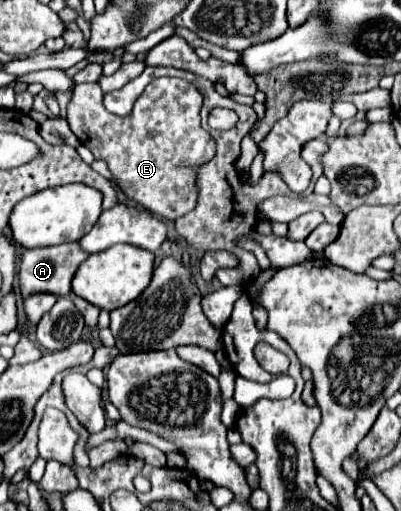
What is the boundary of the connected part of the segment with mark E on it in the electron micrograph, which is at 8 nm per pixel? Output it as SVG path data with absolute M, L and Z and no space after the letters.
M159 77L153 79L139 95L133 107L133 115L129 119L121 119L103 107L103 91L98 82L83 83L75 85L73 89L73 95L67 105L67 123L71 131L79 137L79 141L93 151L95 159L103 159L109 165L113 177L117 177L119 181L119 187L131 201L143 205L145 209L161 217L179 219L197 205L195 167L211 159L215 153L215 141L201 127L201 101L201 93L191 83L175 77Z

